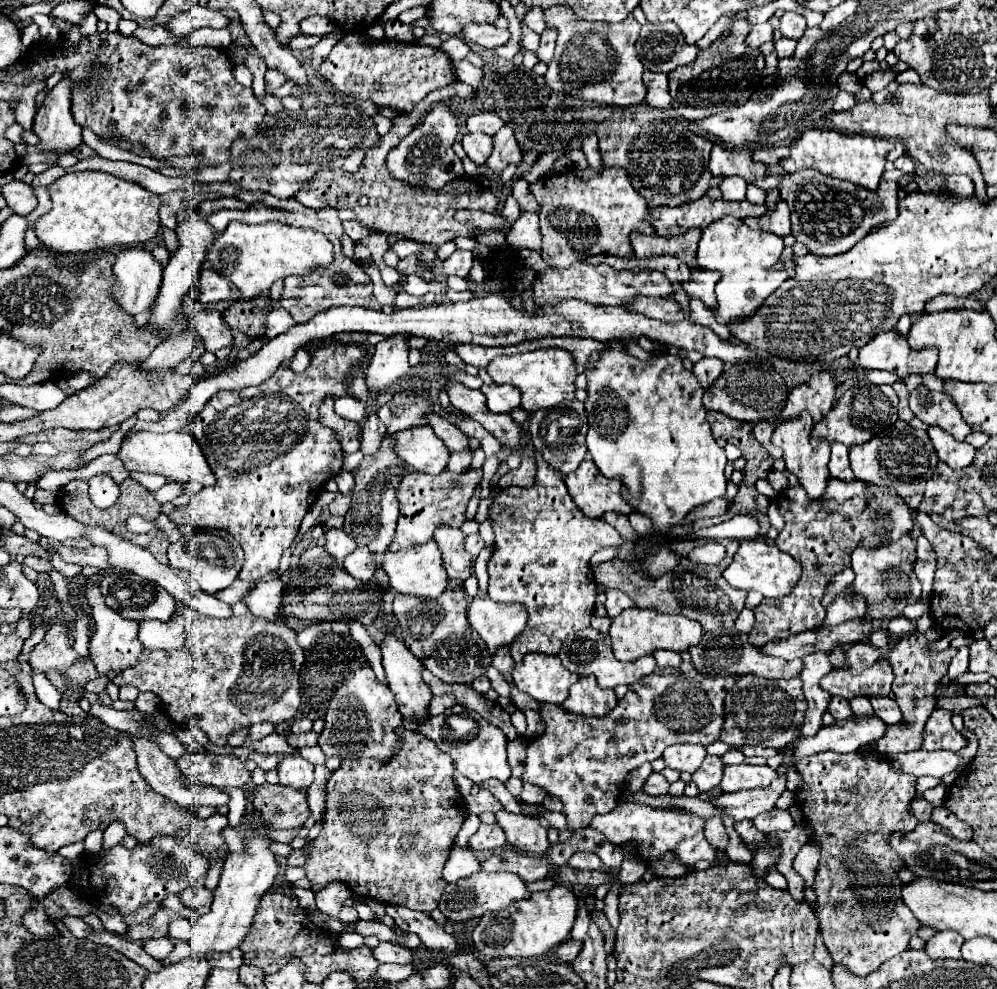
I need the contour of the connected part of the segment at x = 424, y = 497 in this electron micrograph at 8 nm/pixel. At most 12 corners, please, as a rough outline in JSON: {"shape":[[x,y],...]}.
{"shape":[[480,470],[404,474],[388,550],[462,526]]}

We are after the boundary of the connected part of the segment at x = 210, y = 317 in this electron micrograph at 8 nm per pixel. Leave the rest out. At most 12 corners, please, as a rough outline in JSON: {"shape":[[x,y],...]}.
{"shape":[[200,286],[184,298],[188,327],[208,352],[232,344],[220,312],[200,302]]}

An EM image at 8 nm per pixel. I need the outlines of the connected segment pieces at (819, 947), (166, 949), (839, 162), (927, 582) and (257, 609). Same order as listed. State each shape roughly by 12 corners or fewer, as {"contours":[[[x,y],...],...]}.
{"contours":[[[820,932],[816,934],[814,958],[824,966],[832,968],[834,960],[824,948]],[[152,938],[144,942],[144,950],[164,960],[172,952],[168,938]],[[810,128],[780,164],[876,190],[892,140]],[[918,536],[914,572],[922,582],[922,600],[930,598],[936,554]],[[282,580],[258,582],[242,598],[248,610],[278,624]]]}

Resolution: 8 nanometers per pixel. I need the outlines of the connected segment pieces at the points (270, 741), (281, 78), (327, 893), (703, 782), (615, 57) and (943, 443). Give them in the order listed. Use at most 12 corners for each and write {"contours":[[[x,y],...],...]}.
{"contours":[[[274,732],[261,740],[246,741],[233,754],[242,762],[252,752],[293,754],[283,734]],[[276,70],[266,72],[266,92],[274,92],[288,78]],[[328,884],[316,892],[322,914],[336,918],[352,894],[346,884]],[[706,756],[692,774],[700,792],[716,788],[722,780],[720,756]],[[546,8],[556,90],[610,106],[644,102],[640,24],[604,26]],[[938,426],[928,436],[952,470],[972,464],[976,448]]]}

